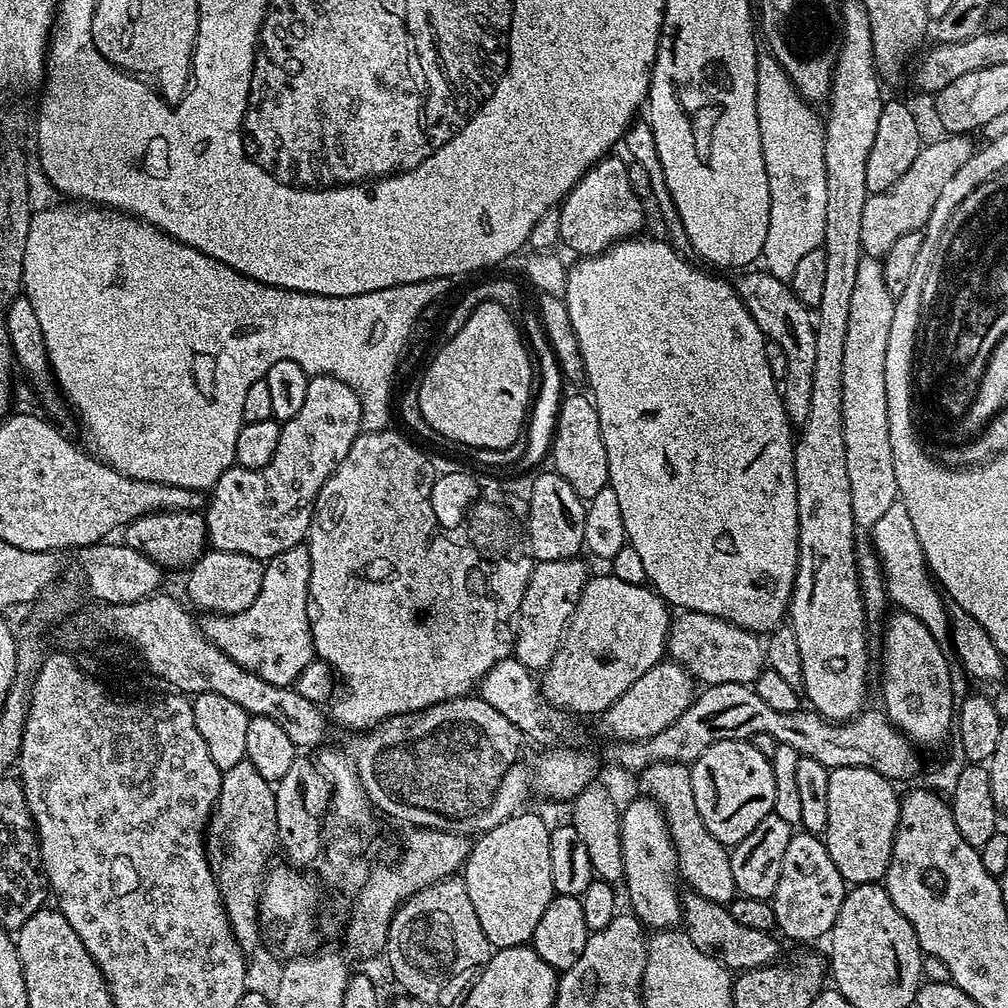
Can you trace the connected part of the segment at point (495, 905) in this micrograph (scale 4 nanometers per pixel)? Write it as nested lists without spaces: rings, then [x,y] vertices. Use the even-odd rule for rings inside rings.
[[[521,810],[494,826],[494,830],[480,833],[464,861],[462,879],[466,894],[470,894],[482,934],[486,934],[493,949],[528,944],[554,895],[554,878],[550,878],[550,824],[538,813],[528,811]]]

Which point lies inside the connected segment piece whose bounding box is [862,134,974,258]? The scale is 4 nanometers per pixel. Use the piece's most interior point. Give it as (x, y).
(905, 208)

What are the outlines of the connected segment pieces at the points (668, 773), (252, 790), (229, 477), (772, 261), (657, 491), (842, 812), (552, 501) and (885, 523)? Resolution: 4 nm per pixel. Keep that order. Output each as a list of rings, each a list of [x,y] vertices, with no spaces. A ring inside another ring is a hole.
[[[661,760],[655,761],[651,764],[645,764],[642,771],[639,773],[638,779],[640,779],[640,784],[645,788],[647,795],[651,799],[655,800],[661,810],[664,811],[664,817],[668,819],[668,827],[672,830],[672,841],[676,847],[676,854],[678,857],[678,872],[682,877],[683,883],[684,880],[688,883],[687,887],[693,892],[702,894],[702,898],[710,898],[710,902],[718,902],[722,905],[729,905],[733,900],[736,899],[738,893],[736,887],[734,886],[734,873],[730,871],[730,852],[725,845],[718,842],[718,838],[714,838],[714,834],[710,834],[710,830],[706,830],[706,822],[702,822],[702,814],[698,814],[698,802],[694,802],[694,782],[692,781],[692,769],[687,764],[679,764],[678,762],[662,762]]]
[[[247,759],[238,762],[238,766],[223,769],[220,793],[208,818],[204,851],[208,854],[208,865],[229,917],[256,918],[260,915],[260,894],[270,867],[268,859],[272,851],[278,848],[275,794],[275,787],[262,774],[258,774],[258,770]]]
[[[314,376],[308,381],[306,402],[302,402],[302,410],[294,414],[292,420],[283,421],[277,449],[268,465],[260,469],[233,466],[218,478],[218,482],[210,489],[206,500],[204,521],[208,527],[208,543],[218,551],[230,551],[234,554],[246,554],[252,558],[267,562],[273,560],[282,550],[290,550],[290,546],[305,543],[308,527],[314,514],[314,506],[322,486],[342,466],[346,454],[350,454],[350,446],[356,441],[362,429],[362,406],[358,394],[346,382],[333,376]]]
[[[771,55],[757,57],[756,113],[762,152],[770,185],[770,223],[761,252],[765,269],[785,282],[791,281],[803,255],[824,243],[826,230],[826,164],[824,125],[809,101]]]
[[[629,238],[615,241],[611,247],[604,252],[599,252],[597,256],[585,256],[577,259],[576,265],[567,269],[568,281],[563,299],[570,310],[570,326],[574,326],[574,334],[578,338],[578,346],[582,350],[582,362],[584,363],[584,380],[588,384],[587,391],[590,393],[596,409],[598,410],[598,422],[602,426],[602,442],[606,442],[606,458],[608,459],[608,482],[614,490],[615,497],[618,498],[619,509],[622,510],[622,520],[625,523],[625,534],[627,543],[638,550],[642,558],[642,566],[646,570],[646,581],[655,592],[662,597],[673,609],[686,612],[701,612],[717,616],[723,620],[730,621],[731,624],[742,626],[747,632],[757,634],[767,634],[785,619],[790,608],[792,598],[792,587],[796,577],[796,567],[798,566],[798,498],[796,497],[796,475],[794,474],[794,428],[793,421],[786,414],[784,409],[784,398],[782,388],[770,374],[770,362],[766,362],[766,338],[762,330],[758,330],[758,322],[750,318],[750,314],[745,310],[742,298],[736,293],[735,287],[731,283],[727,284],[720,276],[711,276],[708,272],[703,272],[700,268],[695,268],[688,261],[687,255],[681,254],[676,249],[668,245],[663,238],[652,238],[656,240],[640,240],[641,238]]]
[[[846,766],[830,771],[822,839],[834,866],[838,866],[838,874],[849,885],[875,884],[884,879],[900,817],[901,797],[896,796],[896,788],[893,781],[869,768]]]
[[[547,470],[540,477],[531,481],[531,489],[527,493],[528,498],[528,544],[532,547],[531,555],[537,561],[542,560],[570,560],[581,555],[585,547],[583,531],[586,525],[585,501],[574,494],[574,489],[566,478],[562,478],[555,470]]]
[[[899,502],[890,506],[890,510],[886,510],[886,514],[882,514],[882,518],[878,518],[878,522],[874,522],[870,536],[872,536],[870,543],[880,561],[884,578],[884,591],[887,592],[889,601],[893,605],[896,604],[895,607],[899,611],[914,614],[914,618],[918,618],[918,622],[922,622],[922,626],[926,626],[926,630],[930,630],[930,634],[934,634],[938,638],[947,637],[950,632],[950,625],[946,600],[926,562],[922,542],[918,542],[918,534],[914,534],[914,522],[910,522],[910,513],[906,511],[906,506]]]

